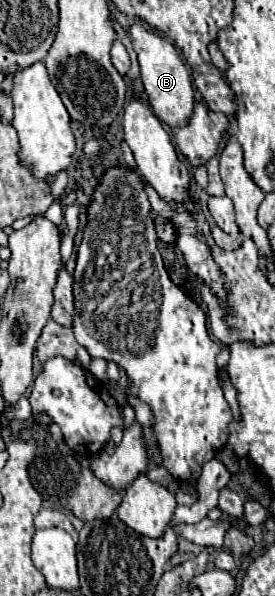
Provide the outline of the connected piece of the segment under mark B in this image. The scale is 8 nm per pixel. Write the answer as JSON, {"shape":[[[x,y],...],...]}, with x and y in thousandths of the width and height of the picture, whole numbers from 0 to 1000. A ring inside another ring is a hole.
{"shape":[[[476,40],[469,44],[469,64],[484,74],[484,84],[498,87],[498,101],[513,111],[513,138],[527,161],[564,188],[564,195],[600,205],[622,215],[651,215],[680,208],[709,164],[702,164],[702,144],[695,144],[695,128],[665,107],[665,101],[644,91],[644,81],[593,60],[564,57],[520,40]]]}

